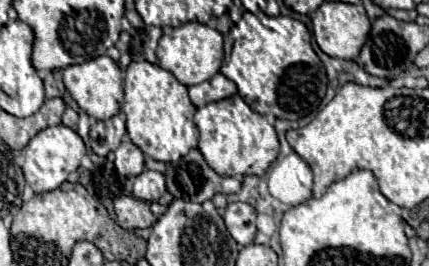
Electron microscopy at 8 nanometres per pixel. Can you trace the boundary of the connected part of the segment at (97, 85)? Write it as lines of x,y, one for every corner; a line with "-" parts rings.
99,56
95,60
89,60
85,64
67,66
63,70
63,84
73,96
73,100
79,104
81,110
85,110
89,116
97,120
109,120
121,110
123,104
123,72
109,56

